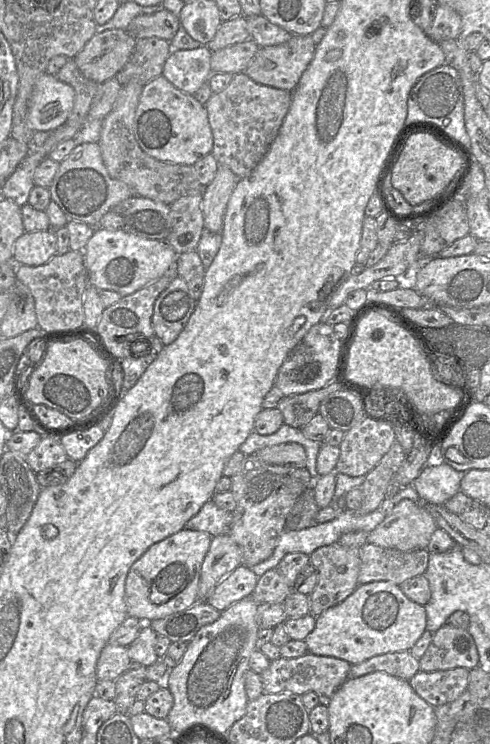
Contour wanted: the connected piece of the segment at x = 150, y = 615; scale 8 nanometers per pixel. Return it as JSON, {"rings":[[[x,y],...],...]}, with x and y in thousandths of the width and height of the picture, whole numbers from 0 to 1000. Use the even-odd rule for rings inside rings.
{"rings":[[[371,711],[306,734],[269,758],[257,776],[255,809],[261,828],[282,831],[294,840],[400,812],[410,762],[433,722],[416,714]]]}

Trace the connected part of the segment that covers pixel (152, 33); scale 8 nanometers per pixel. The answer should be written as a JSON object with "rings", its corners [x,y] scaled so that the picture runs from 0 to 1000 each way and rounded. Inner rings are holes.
{"rings":[[[339,12],[306,20],[284,20],[263,32],[259,42],[278,52],[327,51],[347,56],[367,36],[365,23]]]}

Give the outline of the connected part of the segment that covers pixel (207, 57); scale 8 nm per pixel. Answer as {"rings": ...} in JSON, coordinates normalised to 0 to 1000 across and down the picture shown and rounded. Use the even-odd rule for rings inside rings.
{"rings":[[[420,62],[396,67],[351,67],[331,101],[367,122],[396,128],[433,101],[433,70]]]}

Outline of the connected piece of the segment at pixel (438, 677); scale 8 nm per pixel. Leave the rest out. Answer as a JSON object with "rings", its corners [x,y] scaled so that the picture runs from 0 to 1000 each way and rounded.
{"rings":[[[957,901],[853,902],[837,914],[843,927],[873,946],[894,950],[922,944],[955,927]]]}

